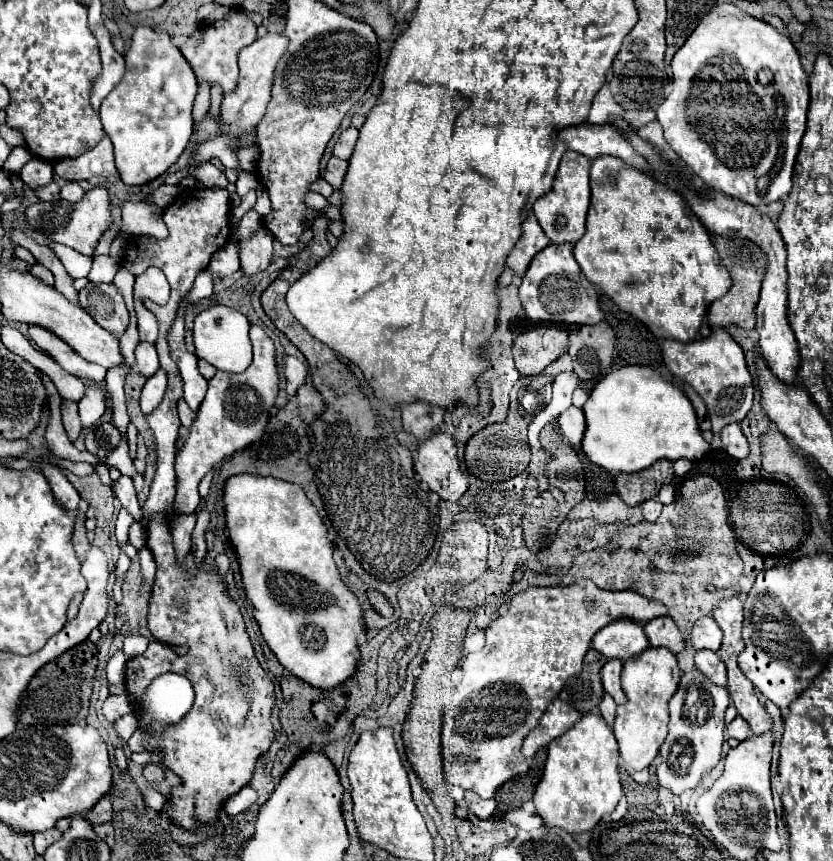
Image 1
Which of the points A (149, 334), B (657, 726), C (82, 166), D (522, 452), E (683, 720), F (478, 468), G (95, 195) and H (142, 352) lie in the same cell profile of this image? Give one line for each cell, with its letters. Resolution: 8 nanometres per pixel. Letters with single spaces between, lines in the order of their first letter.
A
B
C
D F
E
G
H

